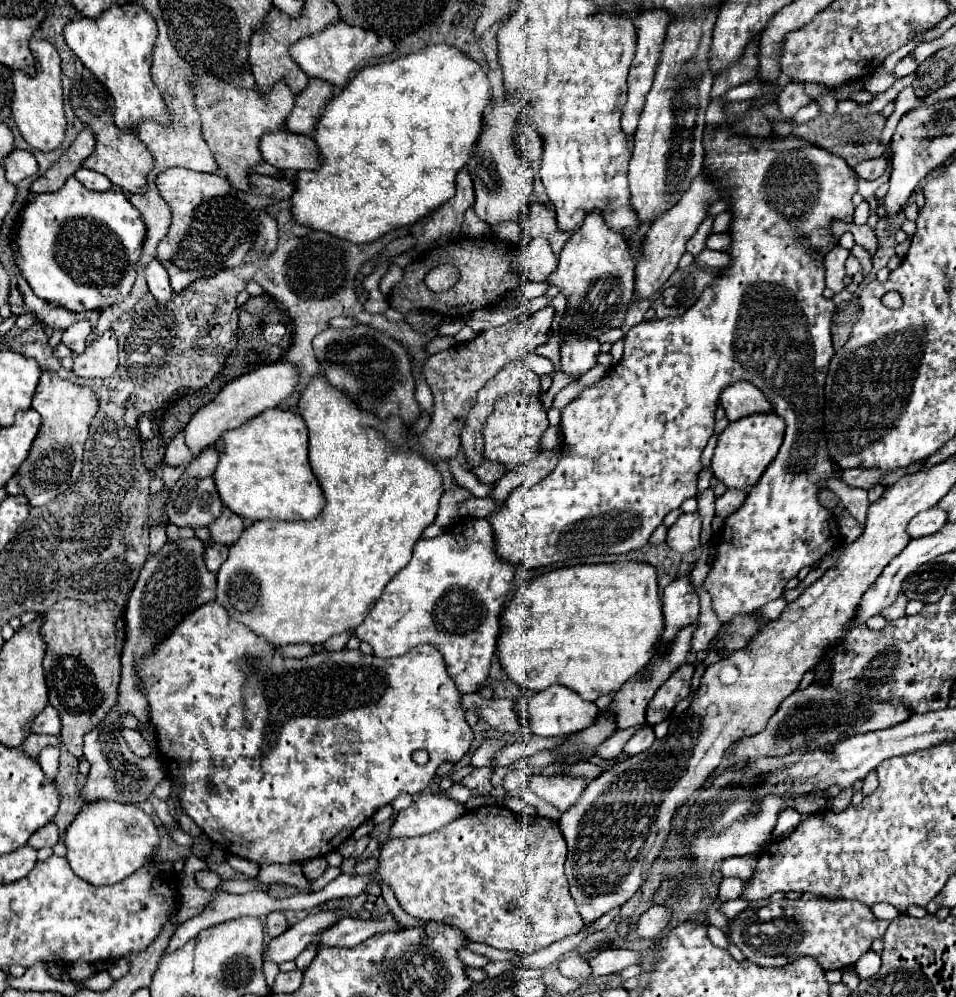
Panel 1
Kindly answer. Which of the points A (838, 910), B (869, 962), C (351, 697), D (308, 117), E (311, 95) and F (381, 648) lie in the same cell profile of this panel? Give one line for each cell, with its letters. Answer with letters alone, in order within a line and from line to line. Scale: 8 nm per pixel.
A
B
C
D E
F

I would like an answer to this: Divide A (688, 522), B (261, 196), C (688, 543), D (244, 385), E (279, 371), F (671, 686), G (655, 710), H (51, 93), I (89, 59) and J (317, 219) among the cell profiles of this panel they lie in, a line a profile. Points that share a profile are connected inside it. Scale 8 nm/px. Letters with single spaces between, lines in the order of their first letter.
A C
B
D E
F G
H
I
J

